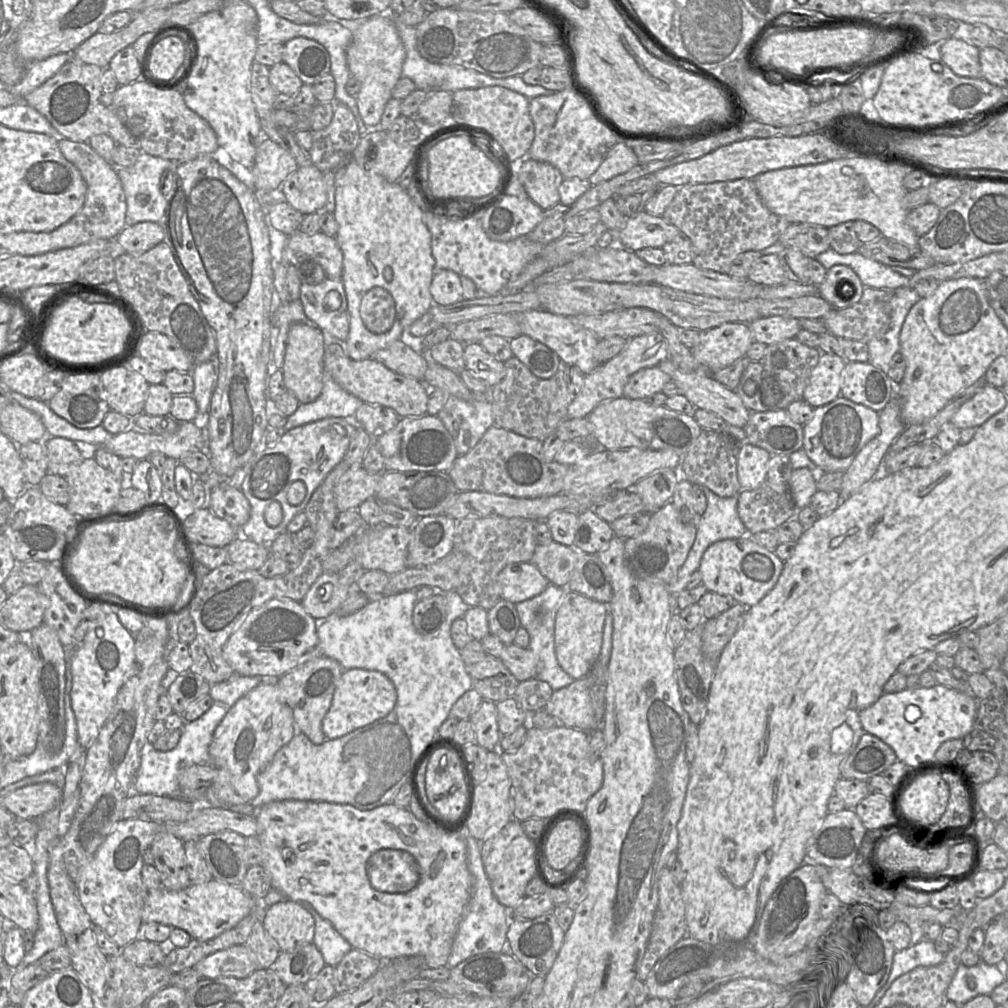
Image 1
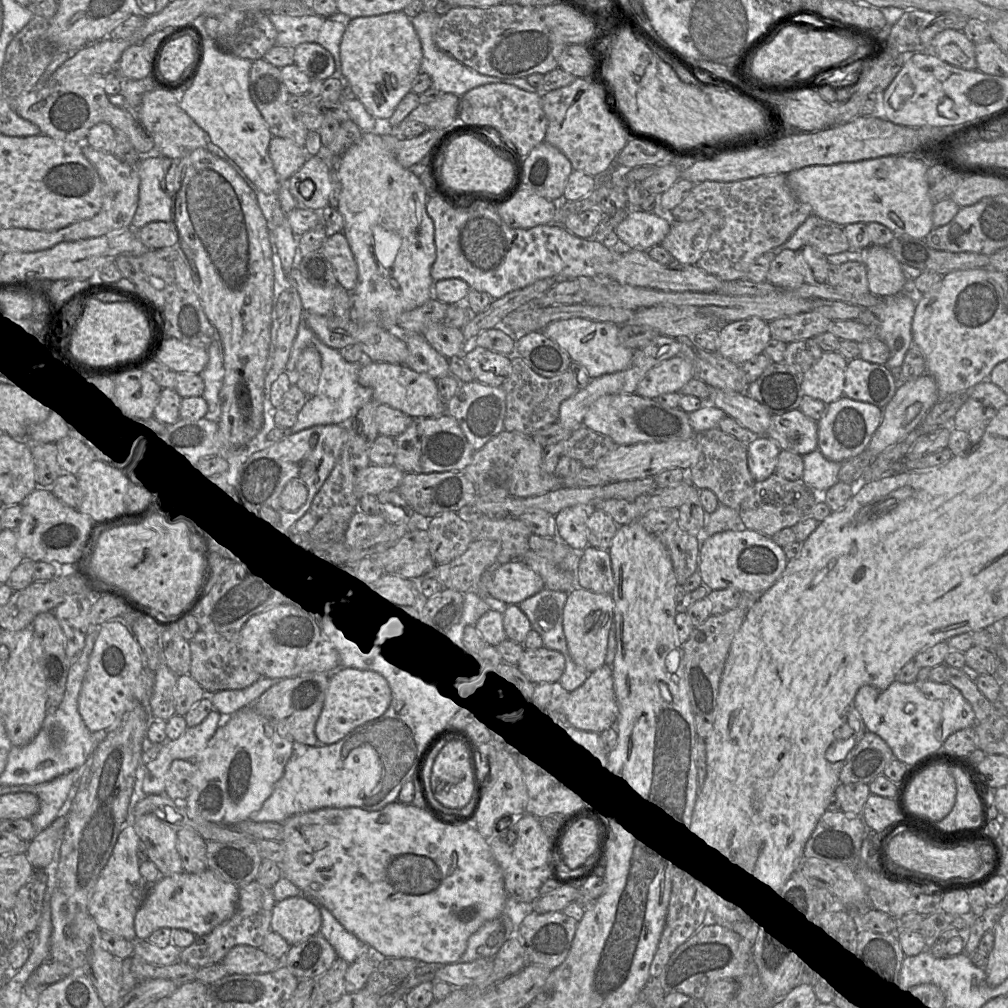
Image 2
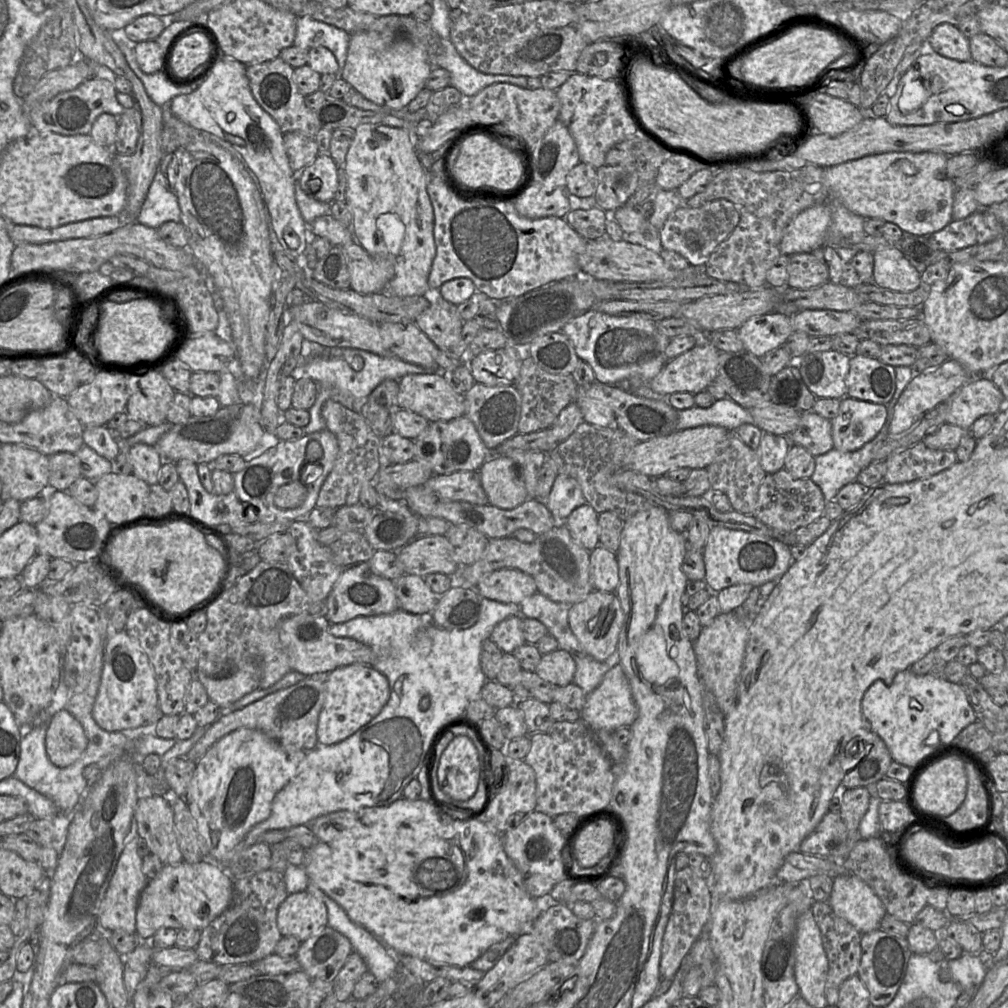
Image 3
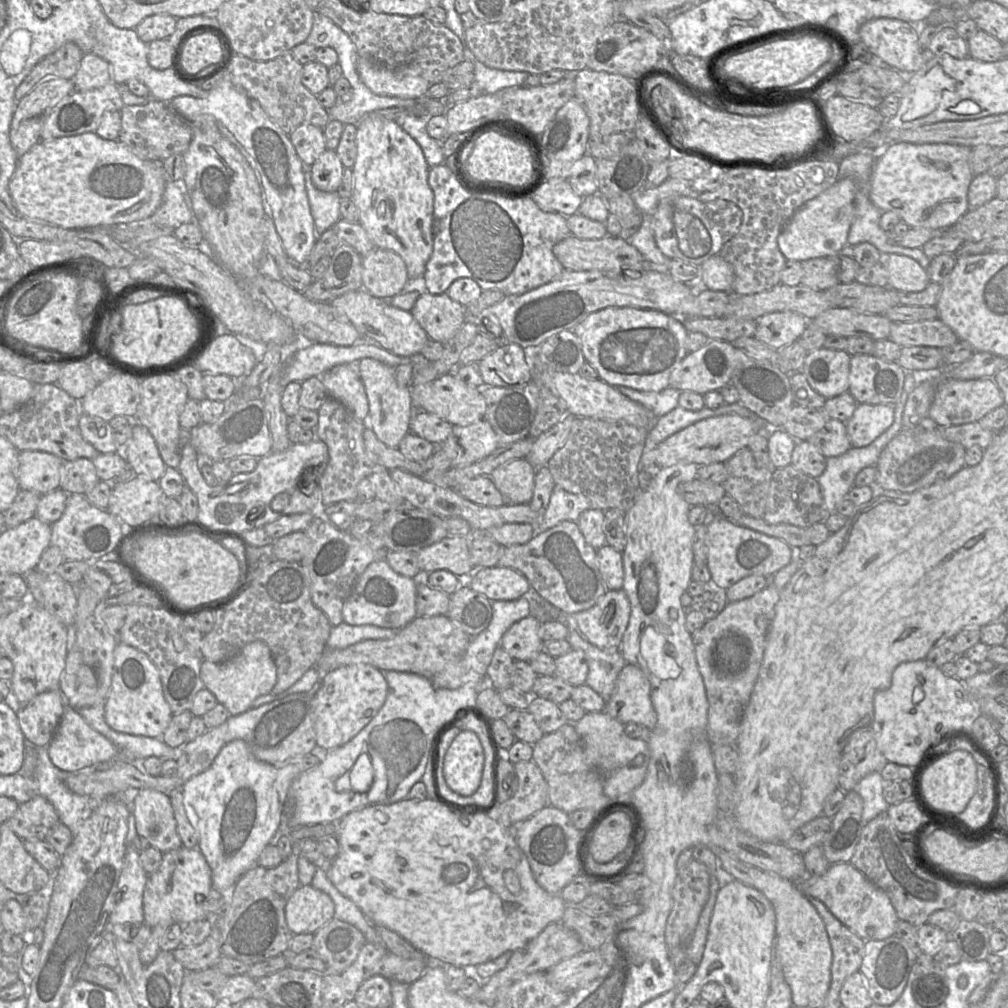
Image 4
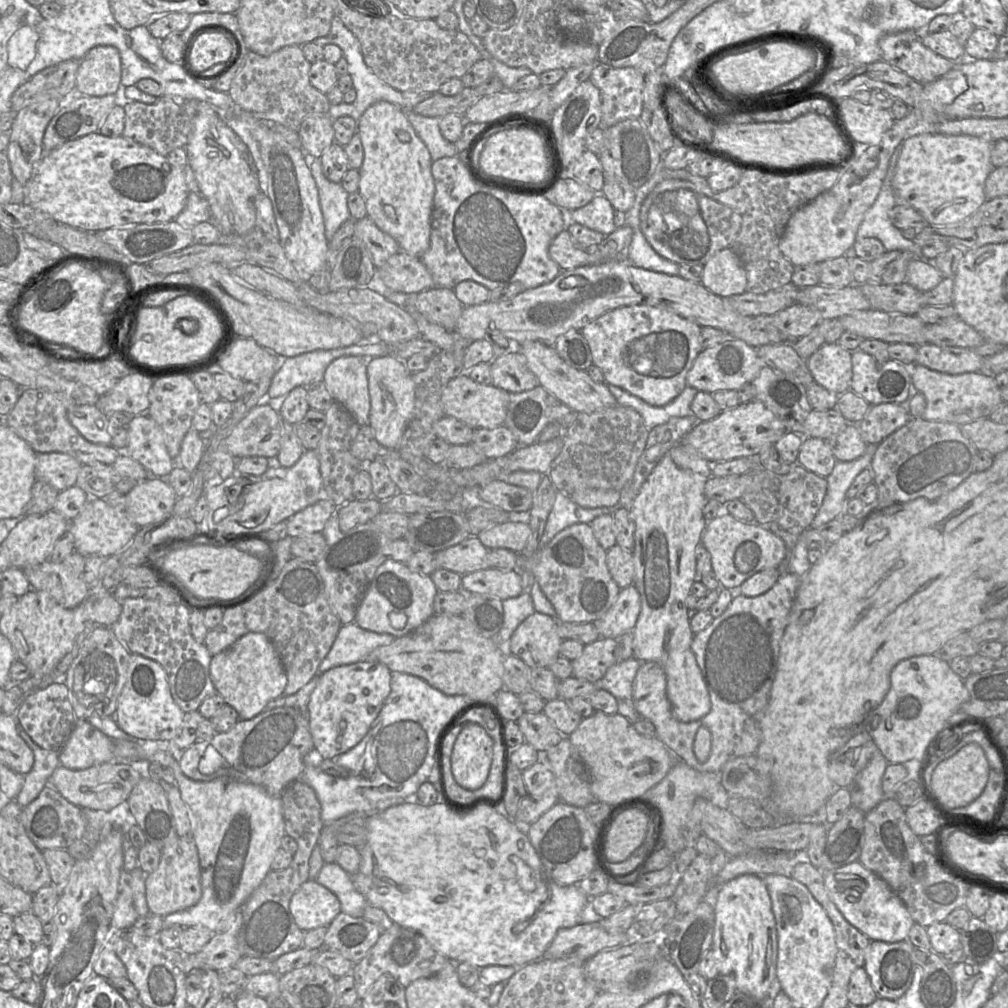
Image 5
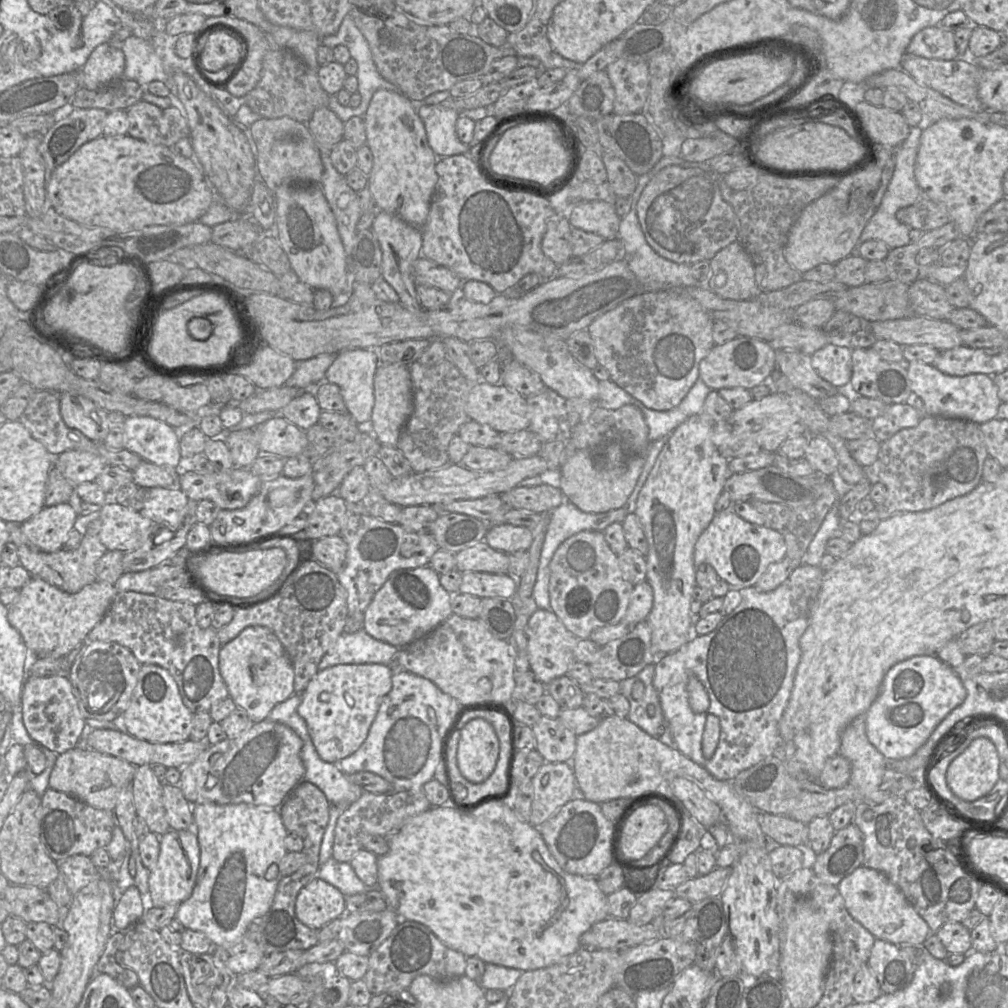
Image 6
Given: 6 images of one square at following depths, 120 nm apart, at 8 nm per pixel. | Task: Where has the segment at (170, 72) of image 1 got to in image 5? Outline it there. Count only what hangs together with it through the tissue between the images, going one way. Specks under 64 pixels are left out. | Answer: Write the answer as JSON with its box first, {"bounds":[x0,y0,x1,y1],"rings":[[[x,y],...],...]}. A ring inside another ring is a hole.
{"bounds":[187,32,232,71],"rings":[[[205,32],[197,36],[189,45],[187,61],[189,66],[202,71],[219,62],[226,61],[232,51],[231,42],[219,32]]]}

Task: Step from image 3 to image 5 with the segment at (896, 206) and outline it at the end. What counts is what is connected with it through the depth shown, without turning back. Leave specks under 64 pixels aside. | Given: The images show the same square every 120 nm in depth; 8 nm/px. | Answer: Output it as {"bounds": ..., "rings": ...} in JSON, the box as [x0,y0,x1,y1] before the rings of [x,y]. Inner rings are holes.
{"bounds":[892,130,994,226],"rings":[[[919,130],[918,134],[907,137],[901,144],[901,153],[896,165],[895,174],[892,180],[892,188],[897,205],[905,205],[918,211],[931,226],[954,225],[962,222],[972,215],[987,199],[984,192],[985,181],[994,169],[990,161],[991,150],[994,142],[968,135],[943,135],[934,130]]]}

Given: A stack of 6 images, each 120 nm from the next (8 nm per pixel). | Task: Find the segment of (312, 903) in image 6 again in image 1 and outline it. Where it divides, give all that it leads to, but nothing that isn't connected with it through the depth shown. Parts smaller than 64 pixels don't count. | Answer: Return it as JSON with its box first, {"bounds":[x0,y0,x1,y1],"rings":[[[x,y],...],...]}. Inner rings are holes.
{"bounds":[262,900,315,952],"rings":[[[284,900],[266,908],[262,923],[266,932],[277,942],[281,952],[291,952],[296,948],[312,943],[315,920],[302,904]]]}

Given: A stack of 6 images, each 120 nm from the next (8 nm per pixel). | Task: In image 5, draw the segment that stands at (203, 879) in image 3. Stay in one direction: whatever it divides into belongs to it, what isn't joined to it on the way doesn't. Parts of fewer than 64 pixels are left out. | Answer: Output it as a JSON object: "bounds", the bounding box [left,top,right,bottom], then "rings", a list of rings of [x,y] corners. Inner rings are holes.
{"bounds":[145,837,202,917],"rings":[[[177,837],[162,848],[157,869],[145,877],[146,902],[150,914],[165,917],[188,909],[202,896],[201,868],[194,841]]]}

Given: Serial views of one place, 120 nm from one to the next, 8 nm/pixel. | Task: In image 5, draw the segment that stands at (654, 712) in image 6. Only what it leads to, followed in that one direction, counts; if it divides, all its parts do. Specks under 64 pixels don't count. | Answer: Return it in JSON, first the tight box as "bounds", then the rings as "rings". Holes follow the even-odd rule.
{"bounds":[595,657,656,737],"rings":[[[632,657],[618,664],[615,664],[606,671],[603,678],[595,682],[595,685],[597,689],[606,690],[615,697],[618,704],[617,713],[623,715],[631,723],[633,723],[635,730],[639,734],[646,737],[656,737],[655,726],[649,720],[641,718],[641,716],[636,711],[633,703],[632,685],[641,663],[642,663],[641,661]]]}

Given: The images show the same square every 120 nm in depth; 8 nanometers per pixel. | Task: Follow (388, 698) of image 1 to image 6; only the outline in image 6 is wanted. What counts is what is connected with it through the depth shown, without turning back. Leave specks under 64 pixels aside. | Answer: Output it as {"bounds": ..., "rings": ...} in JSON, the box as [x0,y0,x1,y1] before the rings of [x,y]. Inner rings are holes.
{"bounds":[299,664,392,763],"rings":[[[339,664],[312,678],[301,693],[299,715],[307,724],[319,757],[335,763],[352,755],[368,737],[379,707],[392,688],[392,664]]]}

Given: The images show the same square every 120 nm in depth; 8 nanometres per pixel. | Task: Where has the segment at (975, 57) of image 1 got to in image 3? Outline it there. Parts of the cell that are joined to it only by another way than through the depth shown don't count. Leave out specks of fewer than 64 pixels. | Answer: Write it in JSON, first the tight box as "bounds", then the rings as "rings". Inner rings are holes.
{"bounds":[929,24,971,61],"rings":[[[952,24],[938,25],[930,34],[929,46],[941,56],[958,61],[971,60],[969,38]]]}

